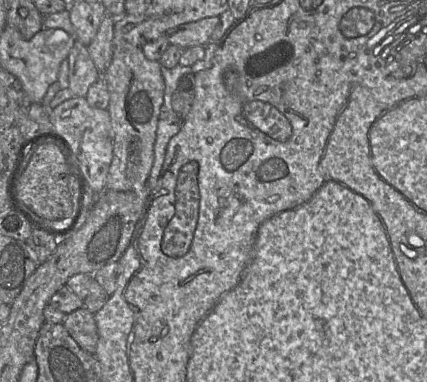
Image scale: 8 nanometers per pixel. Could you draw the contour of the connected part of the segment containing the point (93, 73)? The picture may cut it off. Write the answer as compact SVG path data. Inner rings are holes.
M76 40L69 55L69 88L77 97L86 97L89 87L102 74L96 68L88 46Z

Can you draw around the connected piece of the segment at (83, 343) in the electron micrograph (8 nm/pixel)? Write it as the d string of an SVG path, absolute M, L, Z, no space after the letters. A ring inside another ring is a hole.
M85 307L67 314L64 327L78 346L89 354L96 352L98 329L94 313Z

